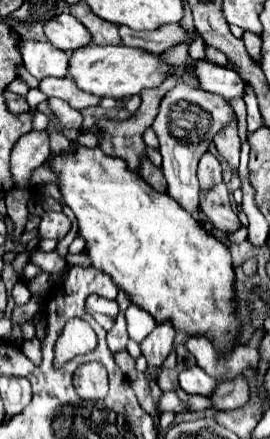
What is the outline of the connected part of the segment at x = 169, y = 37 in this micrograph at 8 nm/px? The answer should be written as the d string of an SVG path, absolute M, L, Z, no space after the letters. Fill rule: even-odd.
M178 23L164 25L164 27L154 29L154 31L132 31L132 29L122 25L120 37L122 37L124 45L140 47L140 49L150 51L154 55L162 55L180 43L190 45L196 39L196 33L186 33L184 27L180 27Z

